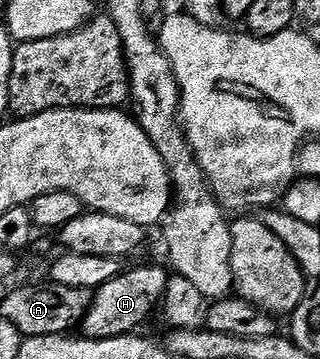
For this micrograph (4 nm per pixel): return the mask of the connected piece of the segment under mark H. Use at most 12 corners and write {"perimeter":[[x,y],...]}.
{"perimeter":[[139,265],[94,290],[82,336],[134,334],[156,312],[168,270]]}

